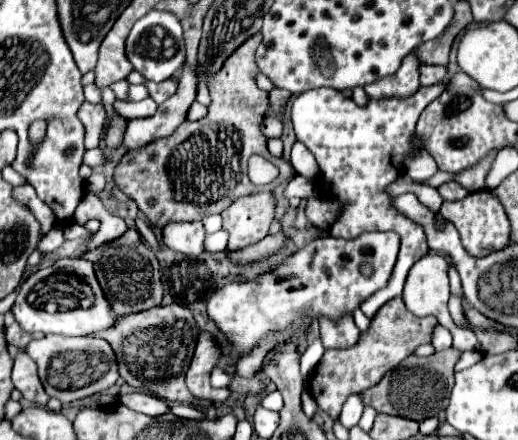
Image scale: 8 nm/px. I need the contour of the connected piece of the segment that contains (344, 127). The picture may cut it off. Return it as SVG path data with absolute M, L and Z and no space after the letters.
M444 83L420 87L412 97L380 101L370 99L366 107L358 107L350 97L344 97L344 93L336 89L312 89L300 93L292 101L290 115L298 141L302 141L316 157L322 179L330 183L328 193L344 203L344 213L330 227L330 233L334 237L354 239L364 231L396 231L402 237L397 262L386 289L378 289L376 293L372 293L372 297L368 297L368 301L362 301L360 305L368 319L372 319L386 301L402 293L410 267L414 265L414 261L428 253L428 243L422 227L390 207L392 197L384 193L384 187L398 177L404 157L412 157L410 141L416 121L424 107L434 101L444 89Z

